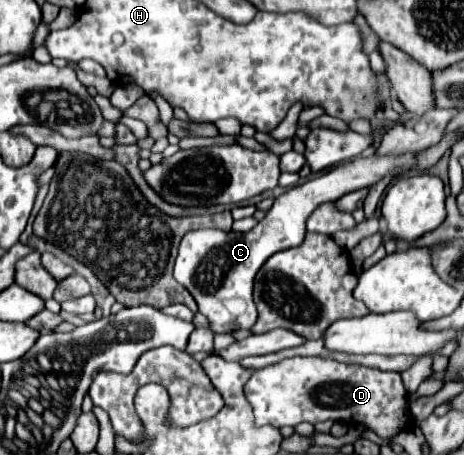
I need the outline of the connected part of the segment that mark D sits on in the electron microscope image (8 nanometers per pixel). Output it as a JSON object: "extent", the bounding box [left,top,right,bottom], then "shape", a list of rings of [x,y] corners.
{"extent":[244,356,412,438],"shape":[[[294,356],[260,368],[244,384],[244,396],[252,406],[256,426],[282,428],[300,422],[340,420],[346,424],[366,424],[380,438],[390,438],[412,424],[406,390],[398,372],[344,364],[324,356]]]}

